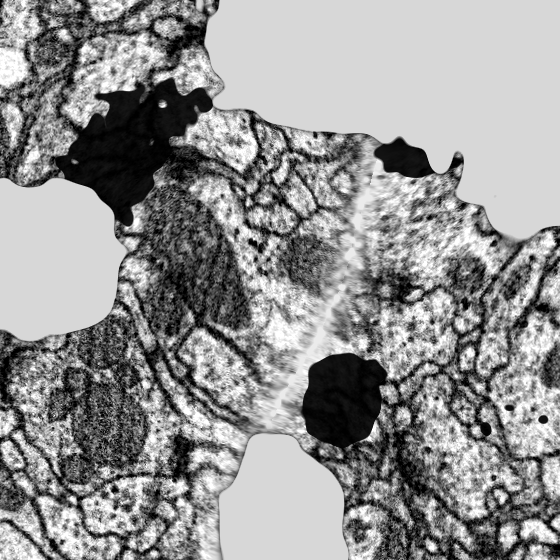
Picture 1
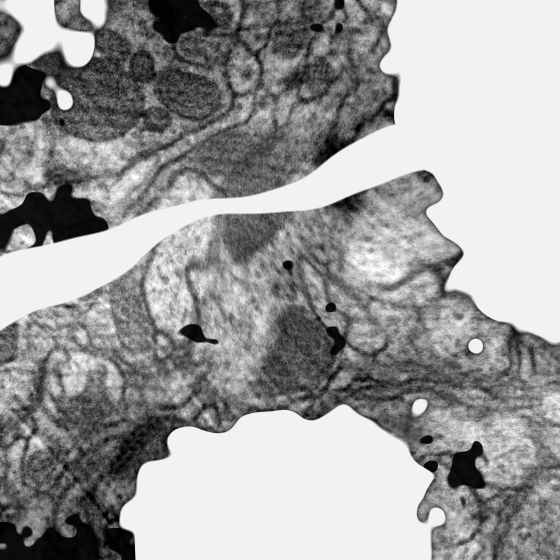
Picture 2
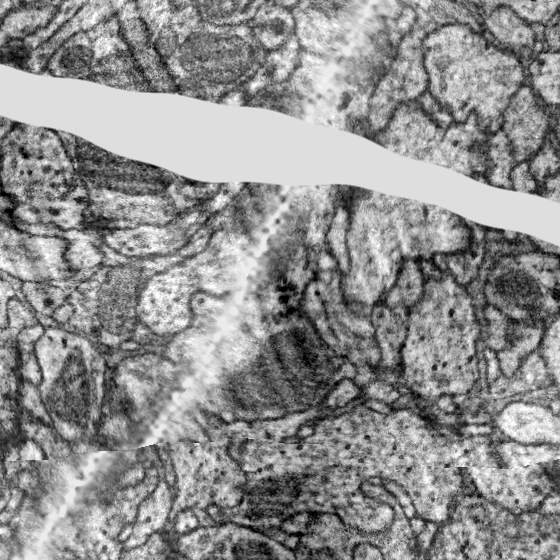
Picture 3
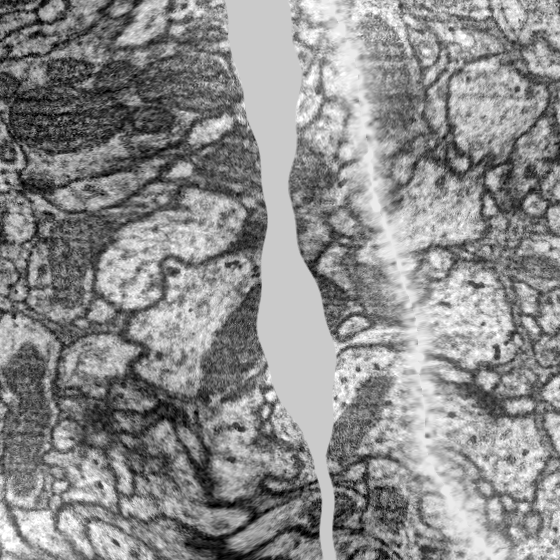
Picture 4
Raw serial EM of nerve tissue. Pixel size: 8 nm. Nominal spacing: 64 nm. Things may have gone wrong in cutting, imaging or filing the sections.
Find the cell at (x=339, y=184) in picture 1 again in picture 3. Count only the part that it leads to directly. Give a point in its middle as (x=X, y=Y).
(x=386, y=393)

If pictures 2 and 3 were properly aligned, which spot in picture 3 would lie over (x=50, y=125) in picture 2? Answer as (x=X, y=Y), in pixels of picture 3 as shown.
(x=79, y=177)

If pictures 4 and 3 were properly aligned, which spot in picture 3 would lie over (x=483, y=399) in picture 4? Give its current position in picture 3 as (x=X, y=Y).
(x=443, y=431)

